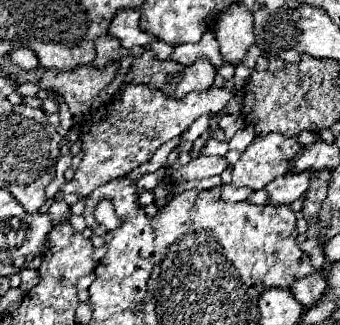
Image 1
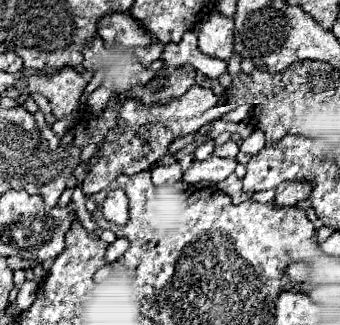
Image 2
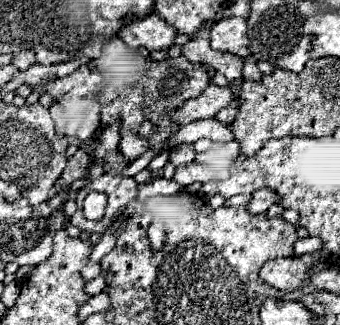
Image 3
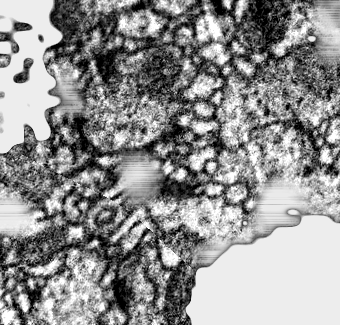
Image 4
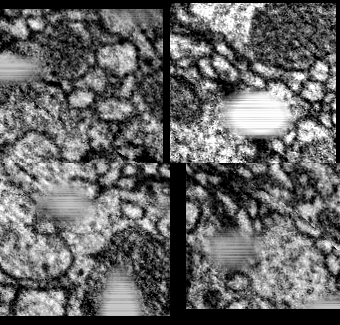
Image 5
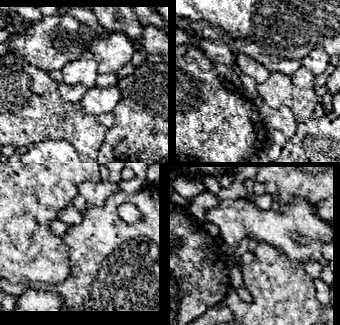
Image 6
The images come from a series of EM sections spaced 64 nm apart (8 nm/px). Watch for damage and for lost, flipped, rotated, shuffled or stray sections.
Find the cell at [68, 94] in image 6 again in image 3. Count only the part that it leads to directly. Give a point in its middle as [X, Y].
[251, 72]

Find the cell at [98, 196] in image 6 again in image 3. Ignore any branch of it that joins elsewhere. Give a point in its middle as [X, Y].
[263, 199]

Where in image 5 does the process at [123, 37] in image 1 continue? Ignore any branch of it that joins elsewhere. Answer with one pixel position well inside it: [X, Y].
[176, 47]

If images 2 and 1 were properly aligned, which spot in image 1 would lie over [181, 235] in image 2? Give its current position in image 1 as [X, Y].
[165, 237]

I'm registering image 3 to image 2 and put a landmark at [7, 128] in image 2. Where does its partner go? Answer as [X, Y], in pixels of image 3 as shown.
[23, 126]

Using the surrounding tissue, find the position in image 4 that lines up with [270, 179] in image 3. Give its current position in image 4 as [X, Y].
[256, 168]

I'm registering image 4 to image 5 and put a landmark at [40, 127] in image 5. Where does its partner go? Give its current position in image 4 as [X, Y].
[266, 115]

